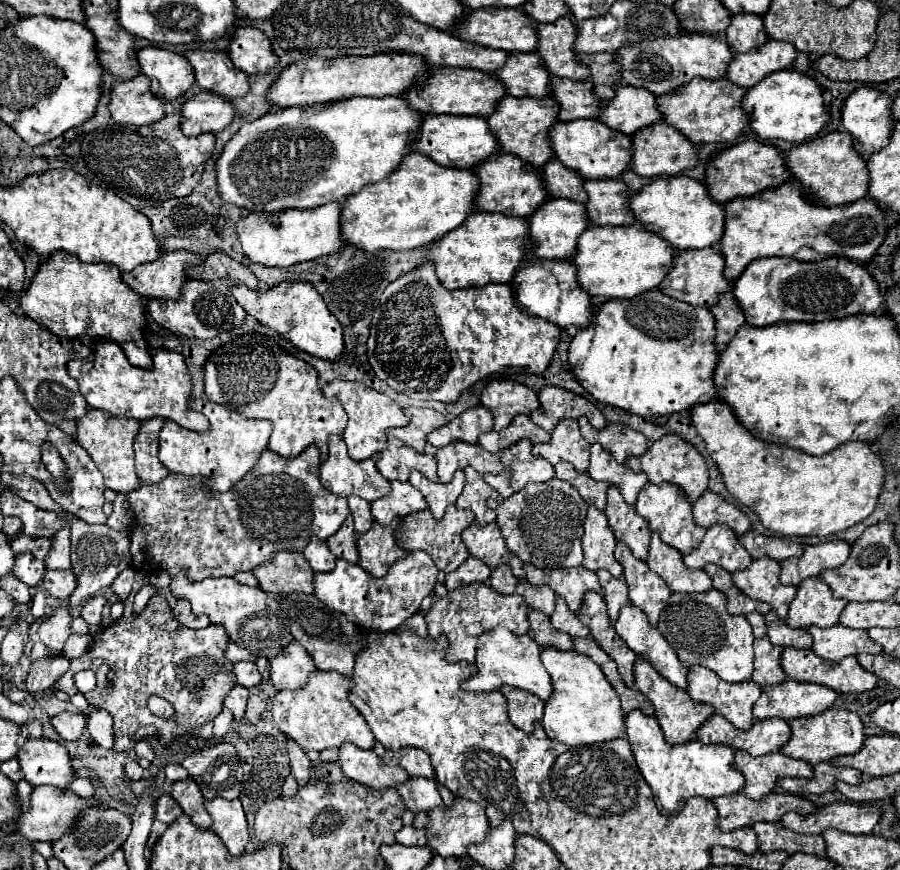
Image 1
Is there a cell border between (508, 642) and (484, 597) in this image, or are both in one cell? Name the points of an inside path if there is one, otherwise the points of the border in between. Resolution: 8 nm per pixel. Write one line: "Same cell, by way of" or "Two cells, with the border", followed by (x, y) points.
Two cells, with the border (475, 665), (477, 644), (479, 636), (483, 632), (490, 632), (495, 628), (503, 627), (517, 636), (528, 635)

